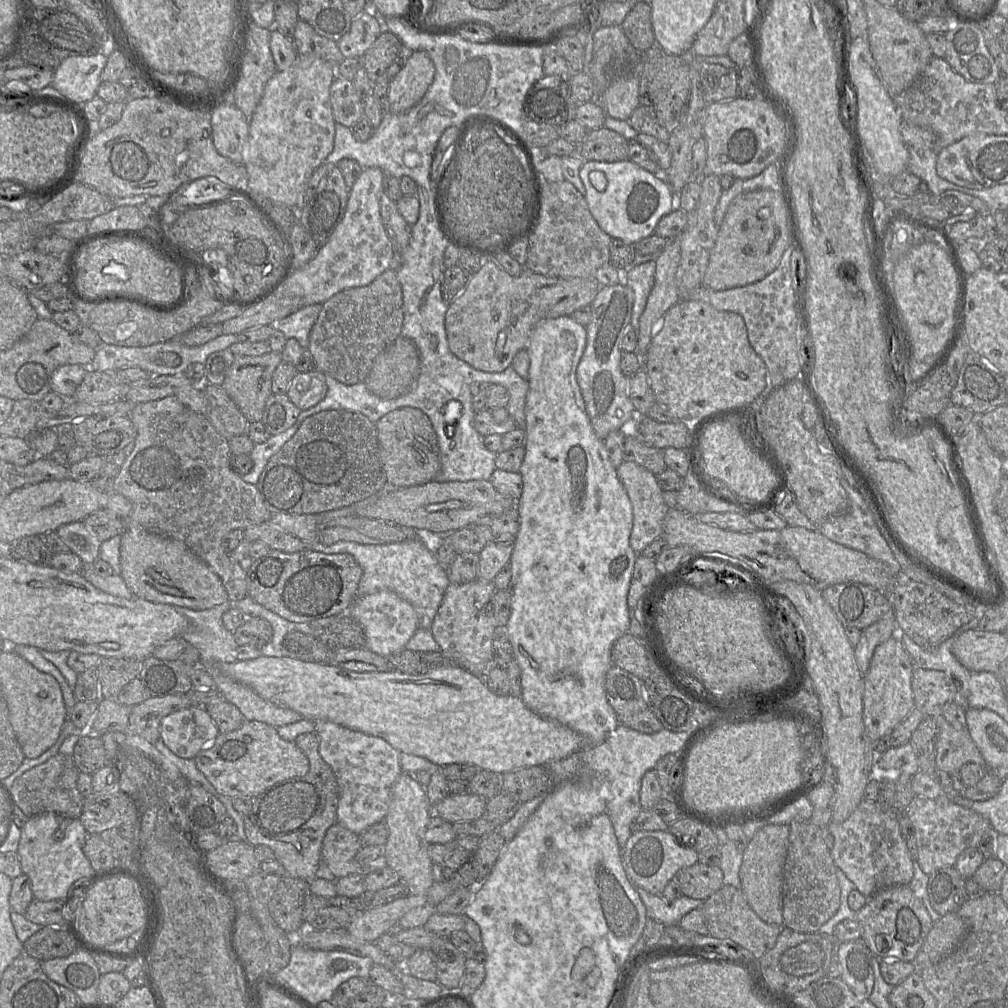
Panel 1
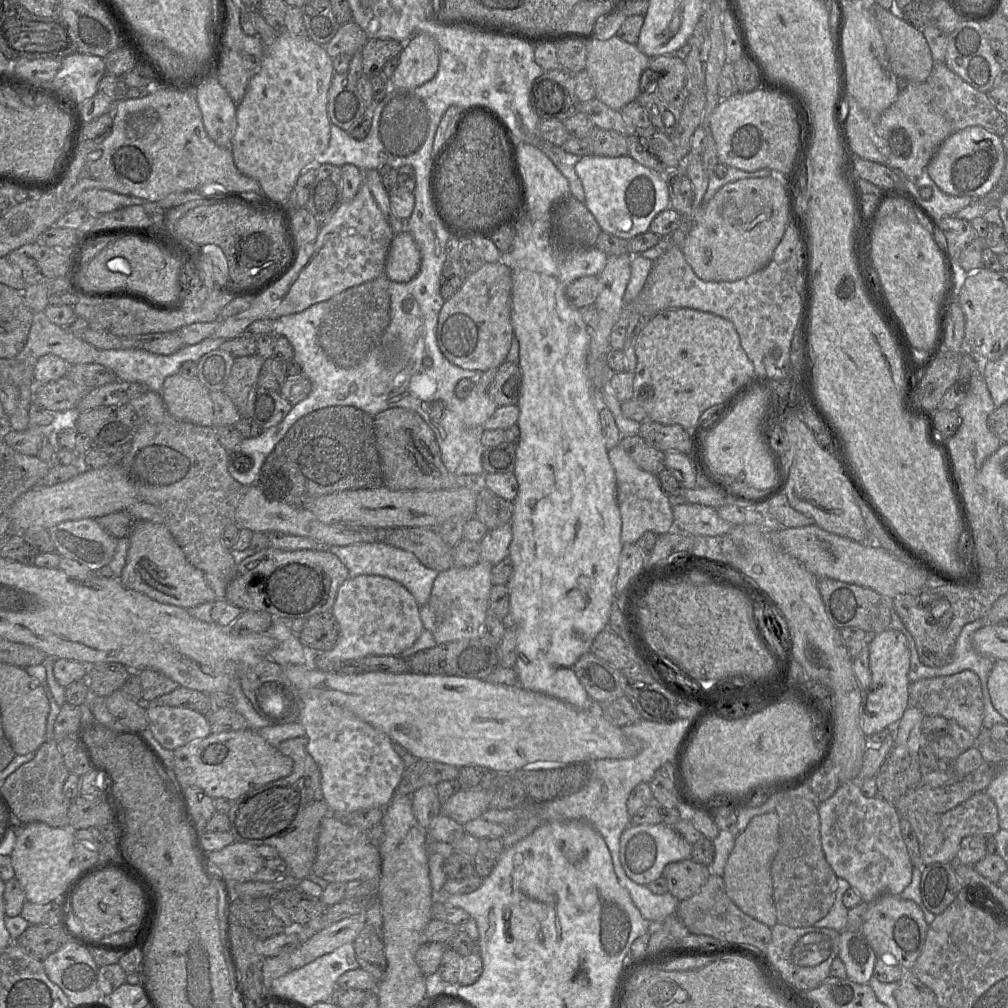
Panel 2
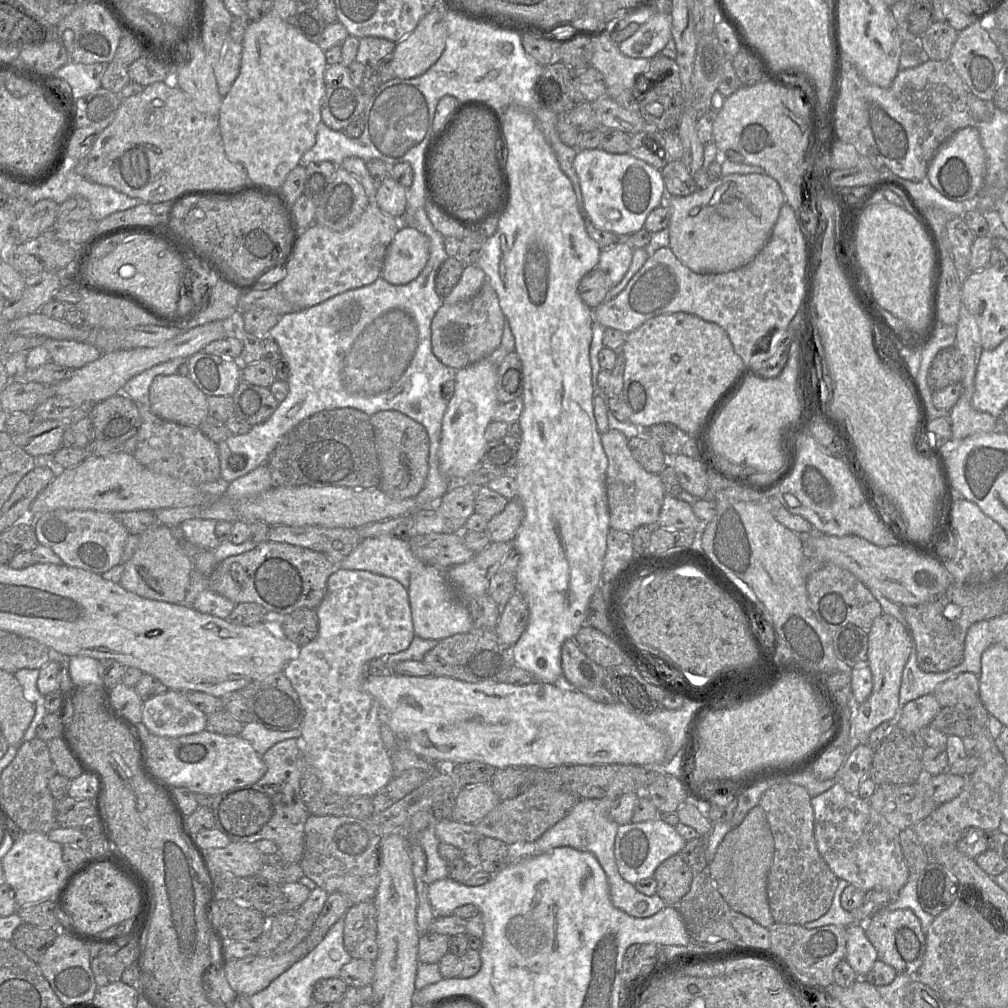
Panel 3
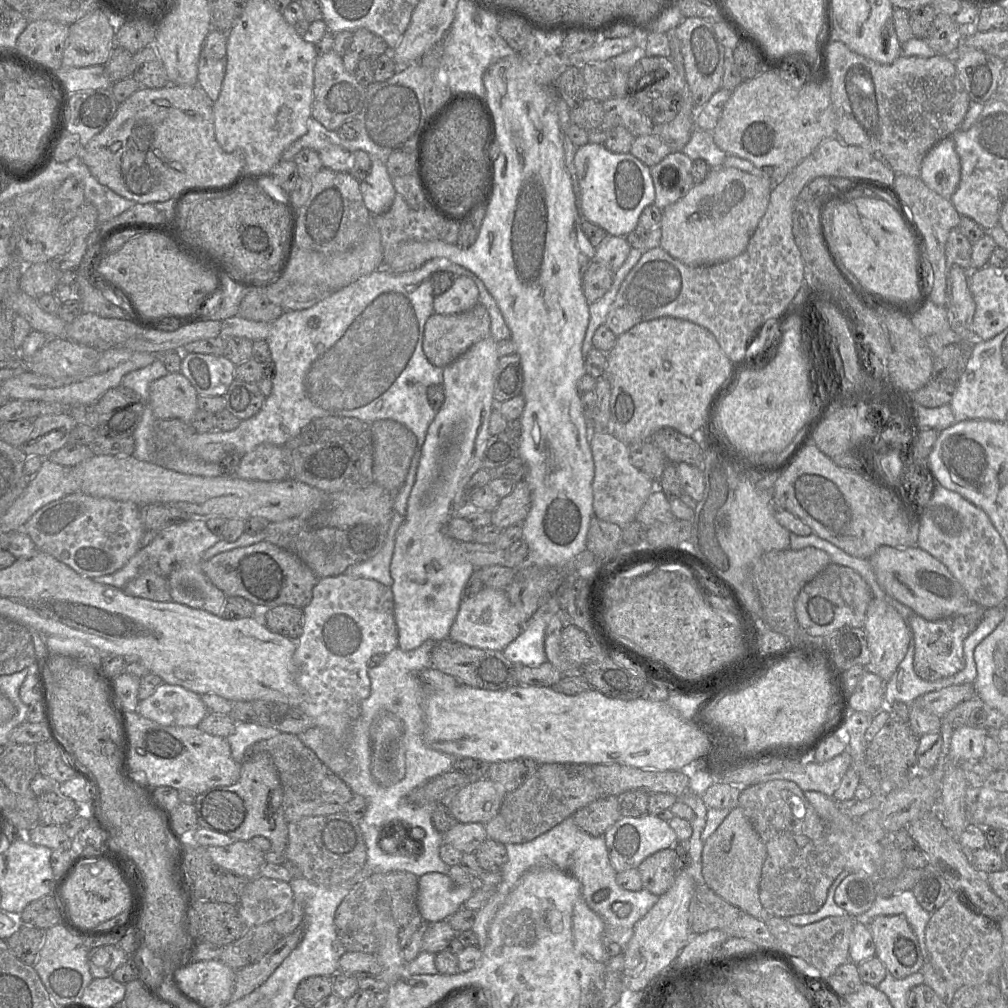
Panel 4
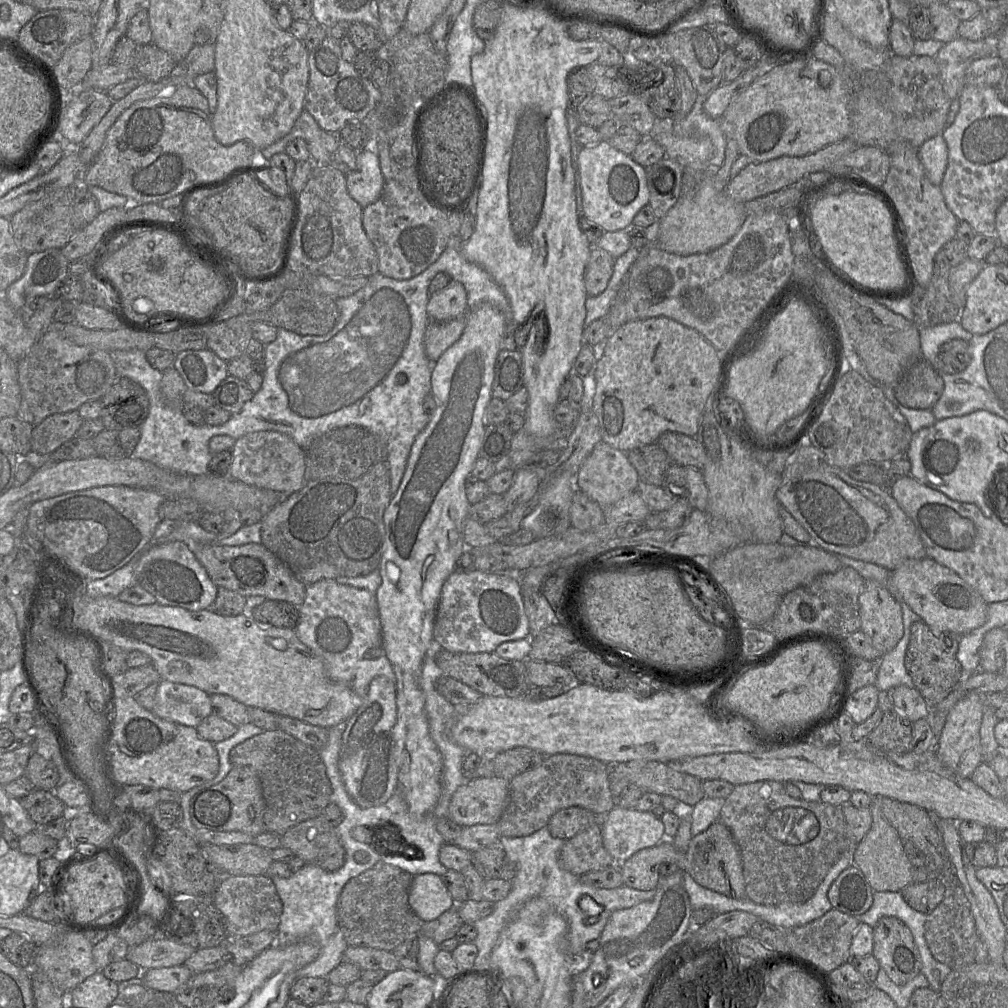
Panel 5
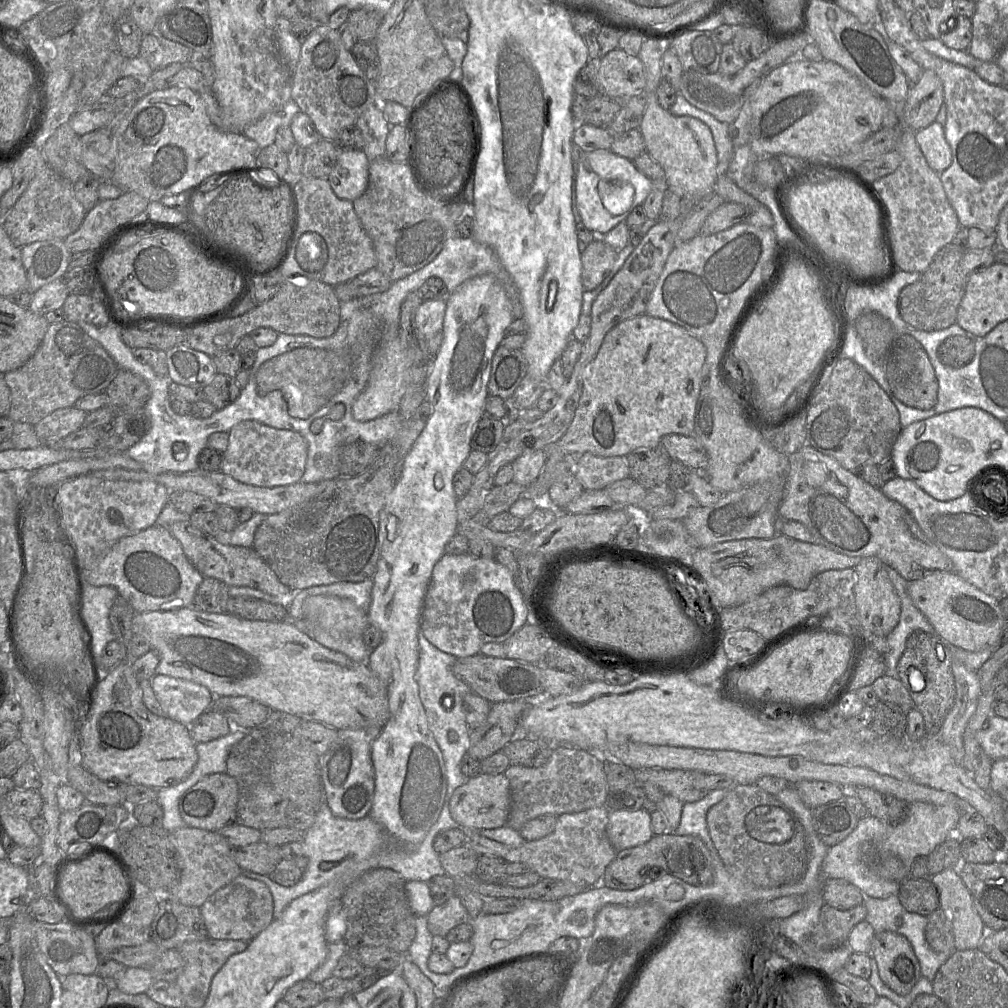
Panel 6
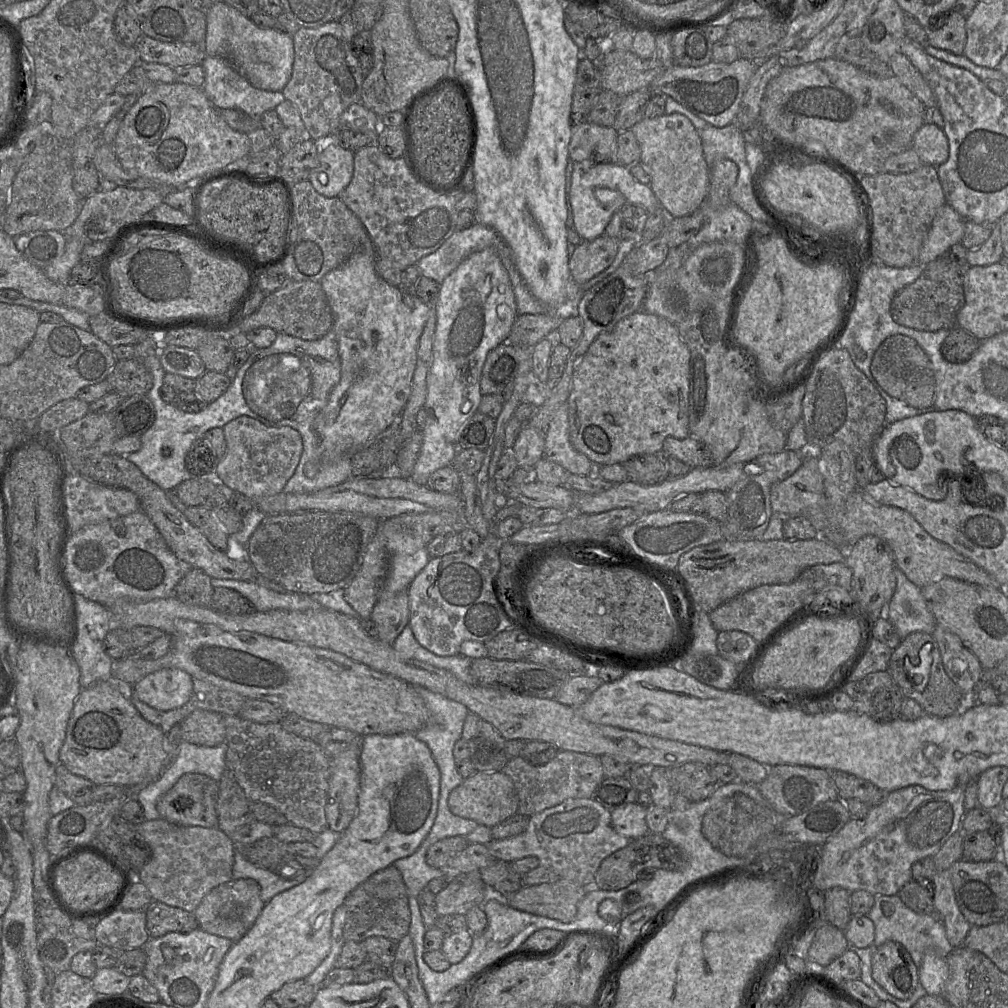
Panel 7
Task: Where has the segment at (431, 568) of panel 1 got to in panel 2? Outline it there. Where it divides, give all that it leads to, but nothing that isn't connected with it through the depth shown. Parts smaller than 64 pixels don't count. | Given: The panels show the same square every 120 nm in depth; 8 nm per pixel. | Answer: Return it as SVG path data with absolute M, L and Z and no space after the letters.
M356 543L347 546L330 546L334 554L348 569L349 577L377 575L395 580L403 585L414 597L419 606L428 604L433 583L439 572L424 566L411 552L386 543Z

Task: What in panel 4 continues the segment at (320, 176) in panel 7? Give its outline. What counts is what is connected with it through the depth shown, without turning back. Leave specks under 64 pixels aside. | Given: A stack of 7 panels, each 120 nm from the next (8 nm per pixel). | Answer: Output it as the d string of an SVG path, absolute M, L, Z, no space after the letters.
M372 158L370 174L360 182L364 203L372 215L388 212L397 194L385 162Z

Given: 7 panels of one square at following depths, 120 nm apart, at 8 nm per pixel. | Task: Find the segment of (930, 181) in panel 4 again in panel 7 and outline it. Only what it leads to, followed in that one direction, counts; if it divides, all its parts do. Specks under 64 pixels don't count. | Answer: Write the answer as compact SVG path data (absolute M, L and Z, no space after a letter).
M924 123L914 134L912 148L923 164L939 166L947 161L949 144L942 128Z

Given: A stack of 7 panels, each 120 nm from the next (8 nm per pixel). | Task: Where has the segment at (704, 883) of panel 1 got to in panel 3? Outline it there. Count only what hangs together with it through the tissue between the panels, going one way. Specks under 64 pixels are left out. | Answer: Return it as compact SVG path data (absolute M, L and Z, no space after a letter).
M675 854L656 869L653 877L657 880L657 895L668 906L677 908L681 899L689 892L695 873L681 855Z

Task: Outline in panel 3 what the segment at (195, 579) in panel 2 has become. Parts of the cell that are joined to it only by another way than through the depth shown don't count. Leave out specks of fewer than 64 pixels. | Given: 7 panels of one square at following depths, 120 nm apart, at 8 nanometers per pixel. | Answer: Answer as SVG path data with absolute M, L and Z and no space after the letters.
M166 525L148 529L140 535L140 541L132 558L125 564L120 585L128 592L147 599L181 604L195 567L181 547L177 530Z

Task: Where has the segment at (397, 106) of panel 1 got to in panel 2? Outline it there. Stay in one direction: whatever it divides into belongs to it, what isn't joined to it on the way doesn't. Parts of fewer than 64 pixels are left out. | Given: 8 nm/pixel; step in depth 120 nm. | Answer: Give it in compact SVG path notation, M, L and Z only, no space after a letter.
M418 33L404 44L391 84L404 89L419 87L436 75L438 66L437 42L427 33Z

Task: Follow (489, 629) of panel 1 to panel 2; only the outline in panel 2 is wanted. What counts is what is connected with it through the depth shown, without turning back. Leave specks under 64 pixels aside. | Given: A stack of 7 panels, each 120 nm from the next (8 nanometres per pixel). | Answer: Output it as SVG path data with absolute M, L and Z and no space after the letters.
M479 561L470 567L451 567L439 572L428 602L435 614L432 635L437 644L483 636L483 625L488 616L488 597L492 588L492 568L490 563Z

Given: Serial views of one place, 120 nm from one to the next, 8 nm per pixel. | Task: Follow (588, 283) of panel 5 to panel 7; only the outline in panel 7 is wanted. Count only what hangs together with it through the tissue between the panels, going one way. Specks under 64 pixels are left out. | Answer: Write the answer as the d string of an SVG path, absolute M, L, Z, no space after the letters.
M604 234L577 245L569 258L571 278L578 284L584 284L608 268L618 252L619 240L623 239Z

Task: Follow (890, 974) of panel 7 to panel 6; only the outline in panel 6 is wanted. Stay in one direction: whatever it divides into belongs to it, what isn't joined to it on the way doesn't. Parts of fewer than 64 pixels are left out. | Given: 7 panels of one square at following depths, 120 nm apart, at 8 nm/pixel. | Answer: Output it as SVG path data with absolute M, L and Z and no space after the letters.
M891 931L875 934L870 955L876 960L883 983L899 996L909 994L921 977L913 948L901 934Z

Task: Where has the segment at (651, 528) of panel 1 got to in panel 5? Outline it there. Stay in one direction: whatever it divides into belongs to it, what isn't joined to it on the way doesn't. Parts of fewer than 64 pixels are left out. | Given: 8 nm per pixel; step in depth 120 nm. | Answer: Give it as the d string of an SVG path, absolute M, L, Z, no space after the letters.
M600 441L584 460L577 472L577 486L602 508L610 507L641 486L638 473L628 459L627 453Z

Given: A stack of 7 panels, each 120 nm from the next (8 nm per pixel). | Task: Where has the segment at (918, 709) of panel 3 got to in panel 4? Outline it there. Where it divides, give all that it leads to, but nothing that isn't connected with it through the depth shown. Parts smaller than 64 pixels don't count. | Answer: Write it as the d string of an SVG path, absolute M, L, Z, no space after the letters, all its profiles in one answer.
M973 683L956 684L925 693L917 698L914 703L921 705L923 708L937 716L944 716L946 712L957 704L969 700L975 695Z

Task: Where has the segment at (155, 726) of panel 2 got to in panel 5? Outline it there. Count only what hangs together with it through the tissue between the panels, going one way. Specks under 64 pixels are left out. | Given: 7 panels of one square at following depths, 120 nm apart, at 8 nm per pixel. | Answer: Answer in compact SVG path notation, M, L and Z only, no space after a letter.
M161 680L151 712L161 719L196 728L212 713L211 696L193 686Z

